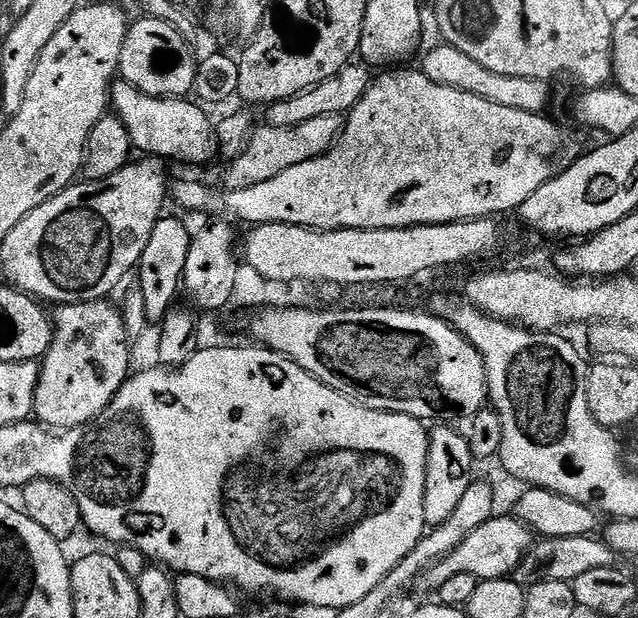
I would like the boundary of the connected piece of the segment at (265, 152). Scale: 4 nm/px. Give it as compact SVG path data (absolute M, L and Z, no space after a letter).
M322 115L322 119L312 119L310 123L302 123L293 129L269 128L267 132L261 137L253 136L244 153L231 162L232 174L229 175L227 183L231 188L245 189L251 185L266 183L282 175L282 171L290 167L298 167L300 163L323 157L340 140L342 121L340 117Z

